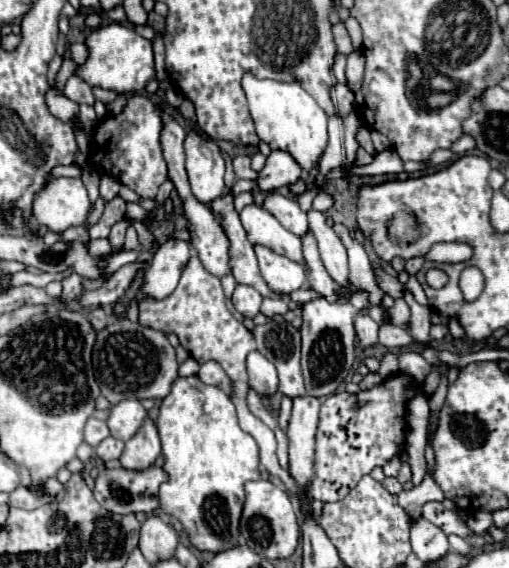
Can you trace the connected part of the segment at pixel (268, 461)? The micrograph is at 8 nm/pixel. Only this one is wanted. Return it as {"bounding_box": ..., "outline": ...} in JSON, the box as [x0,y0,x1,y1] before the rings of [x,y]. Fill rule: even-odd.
{"bounding_box":[139,256,281,474],"outline":[[[191,256],[183,274],[181,274],[181,280],[179,280],[179,286],[167,296],[167,298],[143,298],[139,302],[139,322],[141,326],[147,326],[147,328],[153,328],[153,330],[159,330],[159,332],[165,332],[165,334],[177,334],[181,346],[199,362],[209,362],[209,360],[215,360],[223,366],[223,370],[227,372],[229,380],[231,380],[231,402],[235,404],[235,410],[237,410],[237,418],[239,418],[239,424],[241,428],[251,434],[261,450],[261,464],[271,472],[271,474],[277,474],[281,468],[279,462],[277,462],[277,454],[275,454],[275,448],[277,448],[277,440],[275,440],[275,434],[269,426],[265,426],[259,418],[255,418],[249,408],[247,408],[247,392],[249,392],[249,384],[247,384],[247,368],[245,368],[245,360],[247,360],[247,354],[255,350],[255,338],[253,334],[243,326],[239,324],[231,312],[227,310],[225,306],[225,294],[223,294],[223,288],[221,288],[221,282],[219,278],[213,278],[213,274],[209,274],[201,260],[197,256]]]}

